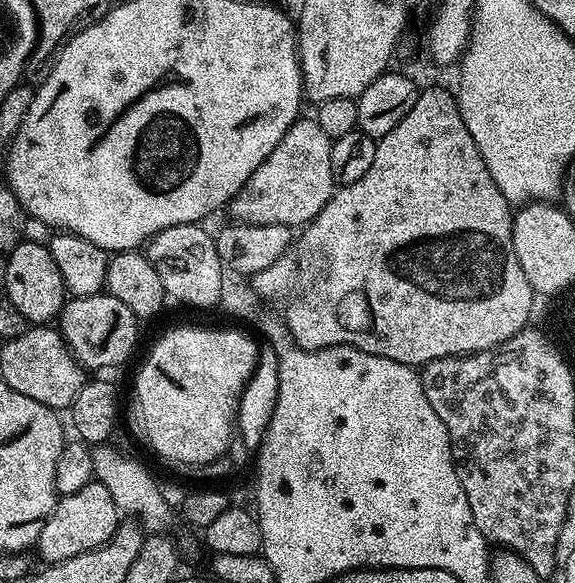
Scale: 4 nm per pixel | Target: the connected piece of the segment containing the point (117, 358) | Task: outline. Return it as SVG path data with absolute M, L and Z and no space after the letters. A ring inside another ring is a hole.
M106 293L81 297L71 297L63 304L57 316L57 330L62 335L67 348L80 367L115 367L123 363L135 351L135 342L139 339L140 320L135 318L133 309L129 309L117 297Z

